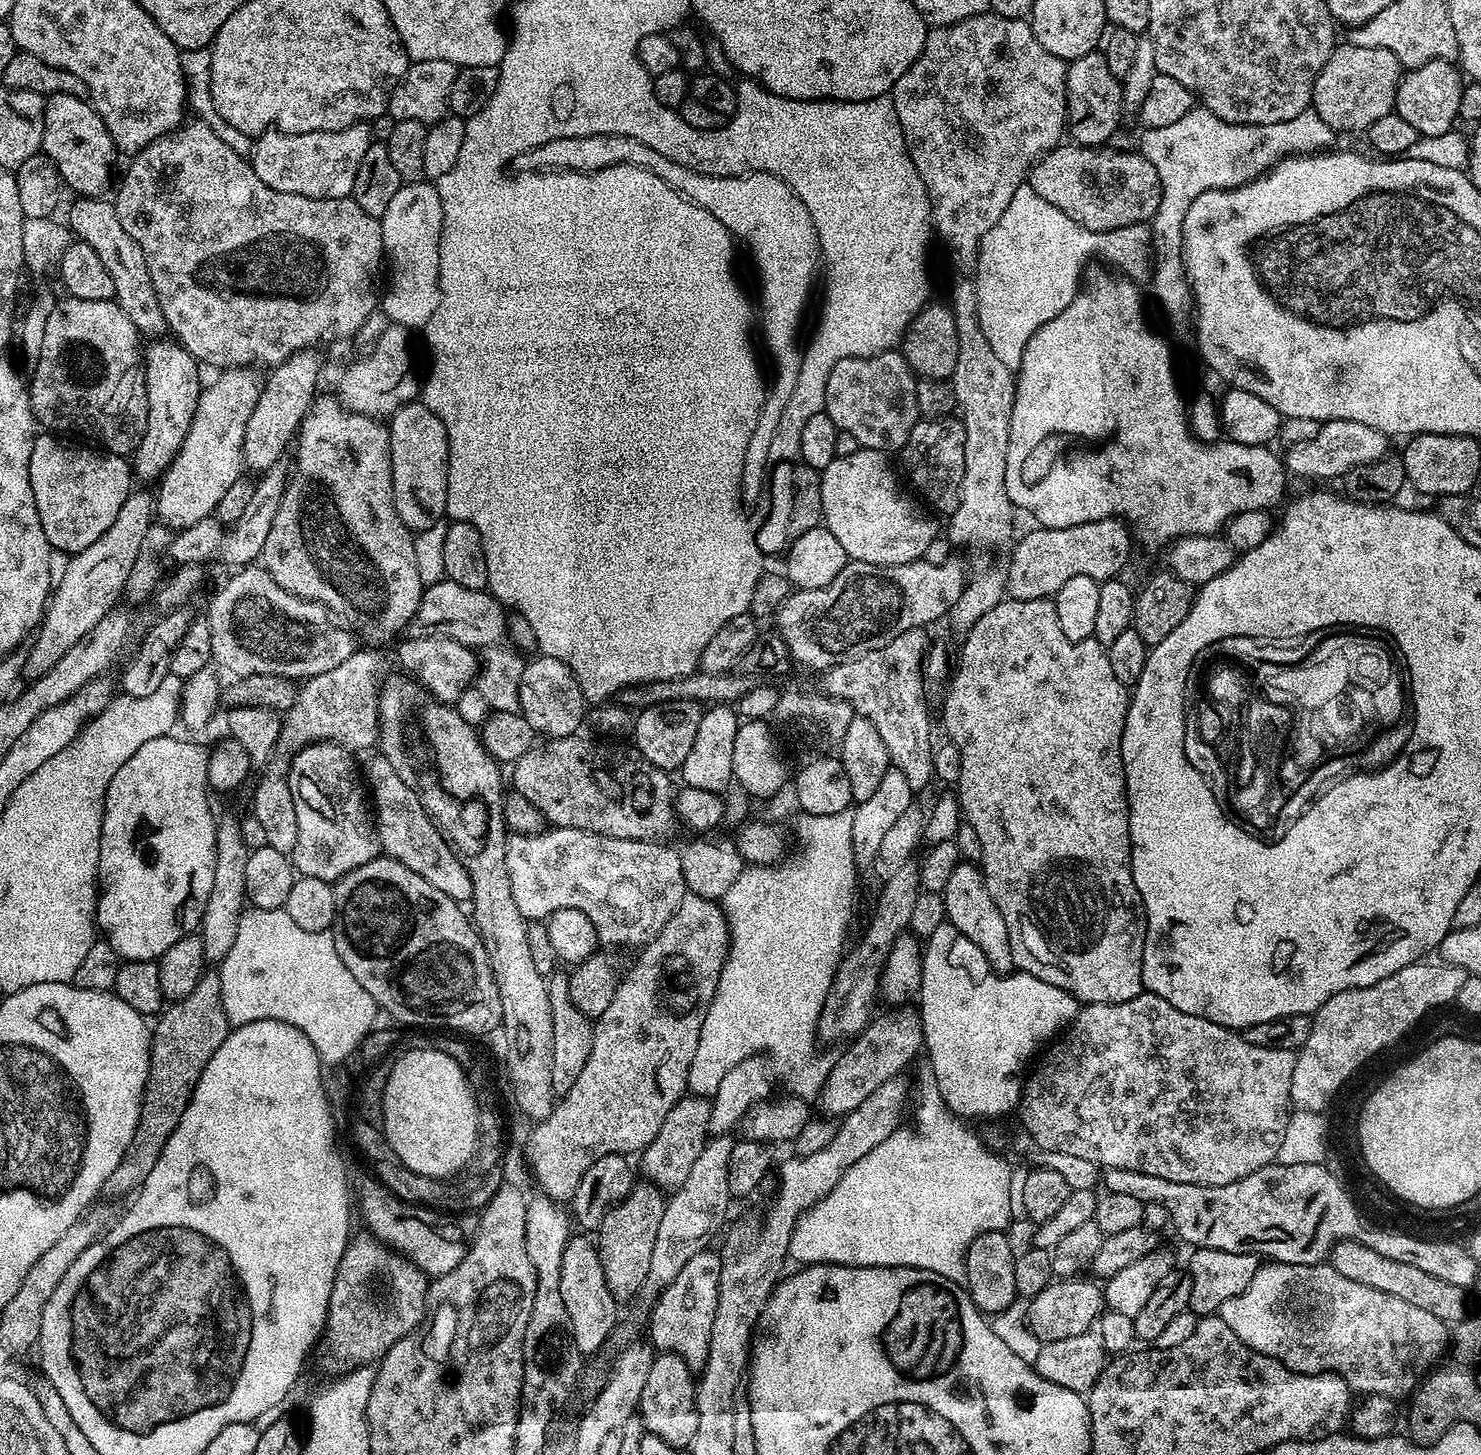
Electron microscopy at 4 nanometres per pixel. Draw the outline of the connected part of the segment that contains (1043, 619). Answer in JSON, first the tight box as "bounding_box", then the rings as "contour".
{"bounding_box":[944,598,1148,1005],"contour":[[[1005,598],[1001,600],[994,610],[982,614],[978,622],[963,637],[964,645],[960,648],[960,661],[956,664],[956,673],[948,684],[948,693],[944,696],[944,728],[948,731],[947,739],[960,750],[960,779],[958,781],[958,799],[960,811],[967,824],[974,828],[982,846],[982,856],[979,863],[982,865],[984,874],[984,885],[988,888],[990,898],[994,906],[998,906],[998,914],[1002,914],[1002,922],[1006,922],[1006,934],[1010,938],[1010,954],[1012,963],[1017,969],[1034,978],[1042,978],[1042,982],[1050,982],[1050,986],[1058,986],[1058,990],[1066,990],[1081,1005],[1085,1004],[1117,1004],[1118,1002],[1130,1002],[1130,998],[1139,996],[1145,991],[1144,979],[1142,978],[1142,954],[1144,953],[1144,939],[1148,929],[1148,919],[1144,917],[1144,903],[1138,894],[1138,886],[1134,886],[1132,877],[1132,839],[1128,837],[1128,791],[1124,785],[1124,763],[1120,757],[1120,739],[1124,733],[1124,719],[1128,713],[1128,702],[1130,699],[1129,689],[1114,675],[1110,666],[1110,658],[1105,645],[1096,641],[1095,638],[1086,640],[1071,640],[1062,634],[1062,626],[1058,626],[1058,614],[1056,613],[1056,601],[1049,598],[1030,598],[1029,600],[1014,600]]]}

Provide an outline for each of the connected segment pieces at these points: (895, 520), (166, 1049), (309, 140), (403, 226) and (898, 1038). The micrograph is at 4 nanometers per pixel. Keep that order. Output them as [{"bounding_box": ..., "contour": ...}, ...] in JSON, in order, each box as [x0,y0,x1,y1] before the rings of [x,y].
[{"bounding_box":[820,447,938,564],"contour":[[[860,447],[854,454],[837,455],[820,472],[822,524],[838,538],[849,560],[909,564],[921,559],[931,540],[938,536],[938,530],[928,521],[929,513],[900,489],[901,477],[898,472],[896,477],[888,460],[885,453]]]},{"bounding_box":[149,970,232,1096],"contour":[[[214,970],[205,971],[202,979],[199,980],[198,986],[182,1000],[171,1003],[157,1019],[157,1026],[153,1027],[150,1036],[151,1046],[151,1066],[149,1072],[152,1074],[152,1082],[158,1082],[156,1086],[166,1086],[172,1088],[168,1094],[178,1094],[182,1096],[188,1088],[188,1082],[197,1082],[201,1076],[201,1070],[205,1068],[206,1063],[210,1062],[214,1051],[222,1046],[232,1026],[226,1018],[224,1007],[221,1002],[221,980],[219,973]]]},{"bounding_box":[250,122,374,200],"contour":[[[361,122],[337,132],[262,132],[255,137],[250,163],[254,174],[258,174],[258,178],[274,190],[286,194],[302,194],[319,200],[342,200],[351,197],[358,166],[362,166],[366,150],[374,143],[374,136],[368,128],[371,127]]]},{"bounding_box":[380,180,443,330],"contour":[[[419,180],[401,185],[398,193],[390,200],[386,214],[380,218],[383,246],[387,263],[390,262],[390,282],[380,300],[381,311],[385,312],[393,324],[402,325],[409,330],[427,327],[440,301],[440,271],[438,270],[438,250],[441,242],[443,224],[442,202],[433,183]]]},{"bounding_box":[818,1006,924,1118],"contour":[[[900,1006],[888,1010],[885,1016],[877,1015],[869,1020],[859,1036],[847,1045],[848,1048],[840,1057],[832,1060],[832,1068],[818,1093],[818,1101],[835,1118],[843,1118],[853,1112],[882,1082],[897,1079],[900,1071],[915,1058],[921,1055],[924,1048],[924,1031],[919,1011],[912,1006]]]}]

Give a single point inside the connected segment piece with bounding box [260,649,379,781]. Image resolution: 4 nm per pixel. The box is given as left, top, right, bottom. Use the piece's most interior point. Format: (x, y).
(339, 706)

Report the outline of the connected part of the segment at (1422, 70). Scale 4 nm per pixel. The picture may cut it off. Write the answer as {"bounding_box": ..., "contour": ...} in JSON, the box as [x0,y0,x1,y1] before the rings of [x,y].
{"bounding_box":[1395,58,1465,136],"contour":[[[1443,58],[1430,60],[1425,64],[1420,64],[1416,68],[1407,69],[1401,75],[1400,84],[1396,87],[1395,111],[1420,136],[1441,136],[1453,131],[1460,115],[1460,103],[1462,102],[1462,90],[1465,81],[1459,67],[1451,59]]]}

